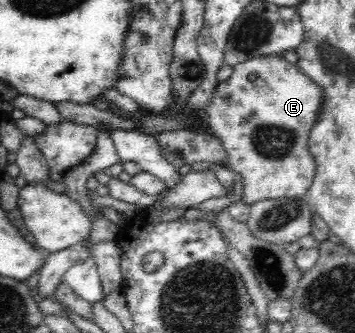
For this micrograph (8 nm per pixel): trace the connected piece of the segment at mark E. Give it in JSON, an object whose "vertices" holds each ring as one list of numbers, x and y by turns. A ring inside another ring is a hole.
{"vertices":[[264,56,255,57,248,61,243,61,233,66,233,72,230,77,222,82,218,82,216,89,210,99,210,103,207,105,204,113,202,114,202,121,205,122,206,129,210,134,213,134,223,143,226,153,229,157,229,167,236,173,242,175,241,181,243,182,243,189,238,201,244,202,248,205,258,203,265,199,276,199,281,197,289,198,304,198,308,188,312,183,312,177,314,177,314,158,310,156,310,150,308,150,308,133,310,133,310,127,314,125,316,117,318,117,318,105,322,103,322,90,308,78,308,76,302,74,296,64,290,64,284,57,280,56],[250,73,256,73,258,76,254,81,250,80]]}

